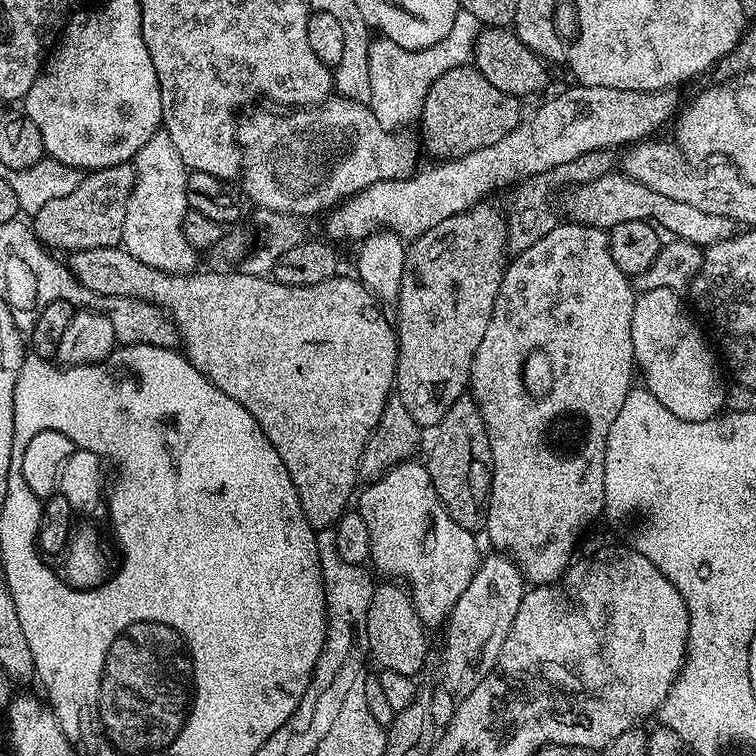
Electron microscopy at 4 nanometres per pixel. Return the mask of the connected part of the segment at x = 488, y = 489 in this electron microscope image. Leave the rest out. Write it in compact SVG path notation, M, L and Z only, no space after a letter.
M471 395L460 396L458 402L446 410L434 435L436 441L426 459L430 482L434 482L434 490L438 490L438 498L442 506L446 506L450 518L454 518L458 526L474 534L479 533L488 517L488 503L492 493L492 451L486 422Z

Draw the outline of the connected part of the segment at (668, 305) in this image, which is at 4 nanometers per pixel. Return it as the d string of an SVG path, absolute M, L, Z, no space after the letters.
M659 288L637 295L632 319L632 355L639 375L640 372L644 375L643 387L647 388L650 394L654 394L654 398L658 398L658 402L662 402L662 406L666 406L670 414L686 422L702 422L712 416L719 416L725 407L726 383L724 384L719 370L716 369L716 360L712 357L703 334L696 329L696 324L692 321L693 313L689 305L685 301L684 305L680 298L680 292L669 288Z

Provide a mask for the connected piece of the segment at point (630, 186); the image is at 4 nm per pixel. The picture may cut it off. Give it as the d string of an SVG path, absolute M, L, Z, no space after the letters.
M613 170L602 178L594 178L594 182L581 184L569 191L568 212L578 224L589 224L595 228L611 230L618 222L642 222L647 220L663 230L669 237L685 240L691 244L707 246L729 240L734 235L734 221L722 218L722 214L705 214L702 210L689 206L686 202L677 202L674 198L665 198L650 190L650 186L642 186L634 178L624 175L623 171Z

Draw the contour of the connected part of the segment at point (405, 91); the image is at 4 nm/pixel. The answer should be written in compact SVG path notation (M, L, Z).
M461 9L455 16L454 24L446 38L434 46L422 51L407 51L396 42L378 36L373 39L369 51L370 100L369 108L378 119L378 124L388 131L399 131L402 126L412 123L419 117L421 106L430 86L434 84L447 70L456 69L469 63L473 48L482 31L474 14Z

